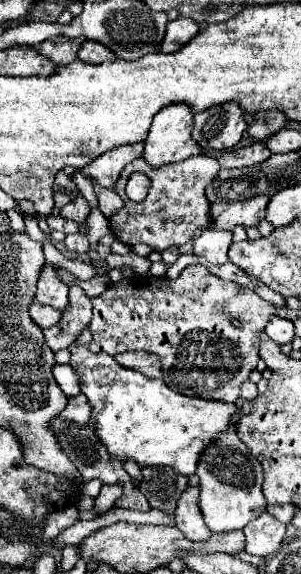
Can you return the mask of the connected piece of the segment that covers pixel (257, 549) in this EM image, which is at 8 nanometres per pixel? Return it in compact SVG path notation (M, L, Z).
M263 513L257 519L253 519L249 525L243 529L247 541L245 541L245 551L251 555L259 557L269 557L273 555L285 537L285 525L277 521L273 515Z

